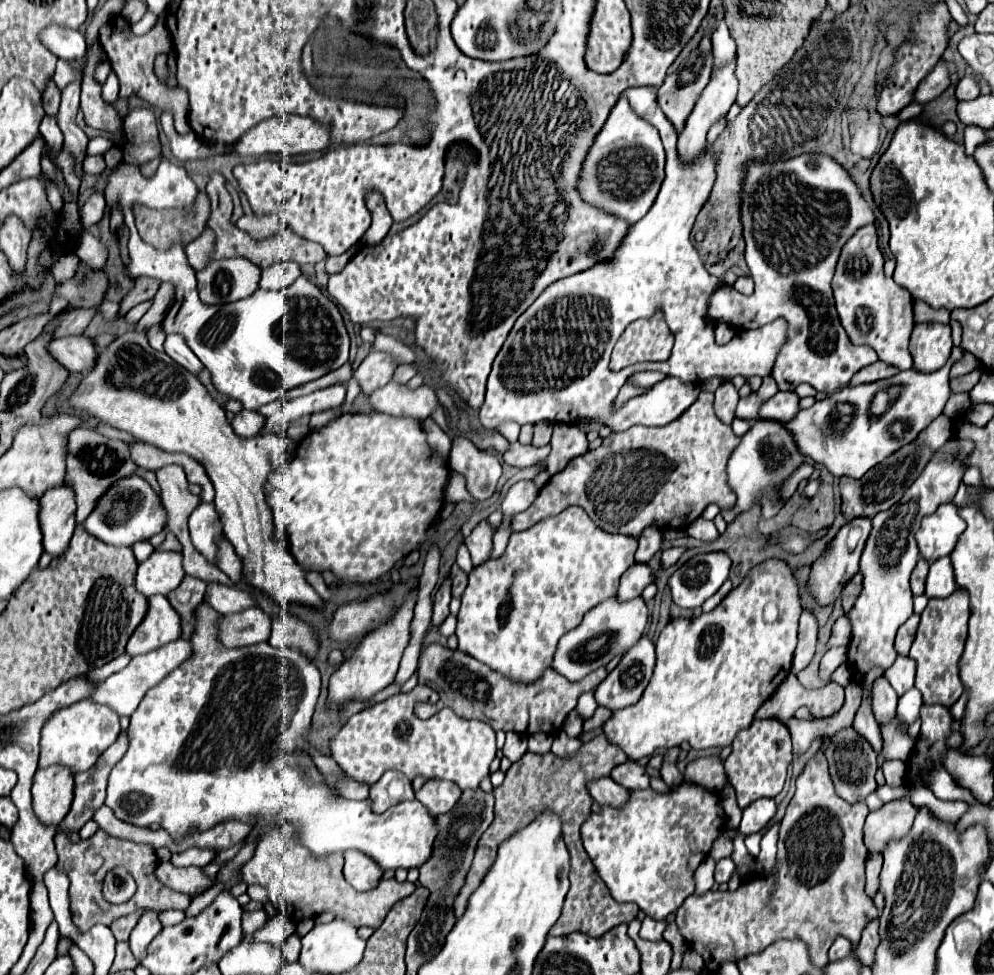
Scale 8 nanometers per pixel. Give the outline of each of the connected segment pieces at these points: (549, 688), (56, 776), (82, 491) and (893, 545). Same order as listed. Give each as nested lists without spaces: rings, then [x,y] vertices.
[[[429,644],[423,646],[419,654],[417,682],[433,688],[439,694],[439,702],[435,706],[417,704],[415,714],[419,718],[427,718],[431,714],[437,714],[441,708],[451,708],[461,718],[487,722],[495,732],[519,732],[525,736],[531,736],[535,732],[555,734],[561,732],[567,714],[577,706],[577,698],[583,692],[593,692],[607,674],[609,672],[605,668],[599,668],[579,682],[569,682],[565,680],[565,676],[553,672],[553,668],[547,668],[539,680],[535,680],[533,684],[523,684],[501,676],[487,664],[481,664],[461,650],[449,650],[441,644]]]
[[[53,766],[37,770],[33,778],[33,808],[41,822],[59,824],[73,802],[73,772],[69,768]]]
[[[77,428],[69,434],[69,444],[67,444],[67,478],[65,484],[75,490],[75,500],[77,500],[77,524],[81,526],[85,522],[85,516],[93,512],[97,506],[97,500],[115,484],[115,480],[121,480],[125,476],[133,476],[137,466],[129,456],[129,446],[121,440],[111,440],[101,436],[95,430],[87,428]]]
[[[953,438],[951,442],[941,446],[925,466],[923,474],[903,494],[903,498],[897,504],[893,504],[893,508],[877,514],[871,520],[871,534],[861,556],[861,574],[865,578],[863,592],[857,598],[853,610],[847,614],[847,618],[853,624],[853,638],[847,654],[847,664],[853,670],[853,680],[859,680],[859,674],[865,676],[873,666],[881,666],[883,670],[887,670],[895,662],[895,634],[899,626],[913,614],[909,576],[919,558],[915,542],[917,528],[923,516],[933,514],[941,504],[953,500],[961,484],[961,478],[967,470],[967,456],[971,452],[973,442],[969,440]]]

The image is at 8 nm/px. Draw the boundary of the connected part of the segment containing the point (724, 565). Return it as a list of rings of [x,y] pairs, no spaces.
[[[725,552],[697,554],[669,578],[673,602],[681,608],[701,608],[729,578],[731,560]]]

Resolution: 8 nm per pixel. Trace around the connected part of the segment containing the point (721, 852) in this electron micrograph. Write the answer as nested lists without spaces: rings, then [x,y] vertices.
[[[727,830],[715,840],[715,844],[713,844],[713,848],[711,848],[711,858],[715,860],[715,862],[719,862],[721,858],[727,858],[727,856],[731,856],[731,850],[733,850],[733,842],[729,840],[729,836],[727,836]]]

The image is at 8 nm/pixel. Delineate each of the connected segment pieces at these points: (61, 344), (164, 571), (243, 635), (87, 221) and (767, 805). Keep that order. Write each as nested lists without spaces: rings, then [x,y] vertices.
[[[87,336],[57,338],[47,344],[47,352],[69,372],[87,372],[93,368],[97,352]]]
[[[153,552],[145,562],[139,564],[135,588],[147,598],[155,594],[167,596],[181,584],[183,576],[185,572],[179,552]]]
[[[259,608],[221,616],[221,644],[227,648],[243,648],[267,642],[271,636],[271,620]]]
[[[101,192],[91,194],[91,198],[81,206],[81,226],[83,226],[83,230],[97,224],[103,218],[103,212],[105,212],[103,194]]]
[[[773,798],[755,800],[749,808],[743,810],[743,820],[741,820],[741,826],[739,826],[739,834],[747,838],[749,834],[761,832],[763,828],[769,826],[775,812],[777,812],[777,804],[775,804]]]

